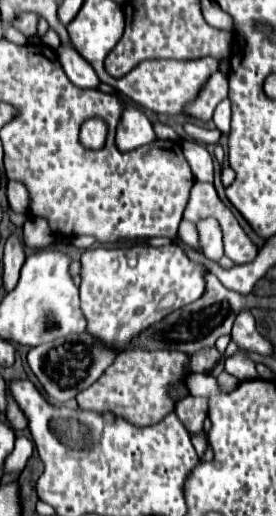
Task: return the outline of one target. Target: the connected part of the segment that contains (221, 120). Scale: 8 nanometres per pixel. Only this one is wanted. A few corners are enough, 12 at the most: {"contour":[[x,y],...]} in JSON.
{"contour":[[224,99],[214,111],[214,123],[222,133],[230,131],[230,101]]}

